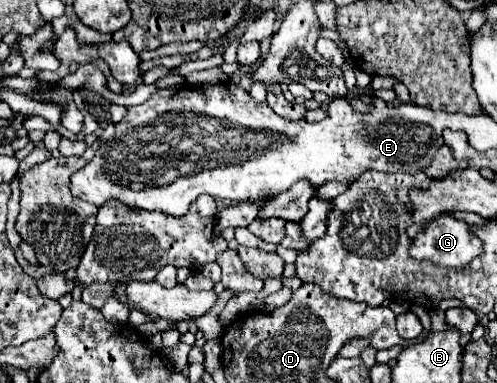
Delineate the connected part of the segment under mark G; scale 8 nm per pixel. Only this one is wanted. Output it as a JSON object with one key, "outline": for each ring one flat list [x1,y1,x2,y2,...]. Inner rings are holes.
{"outline":[[439,215,411,245,411,257,457,269,465,267,479,253,481,241,471,233,471,225,445,215]]}

